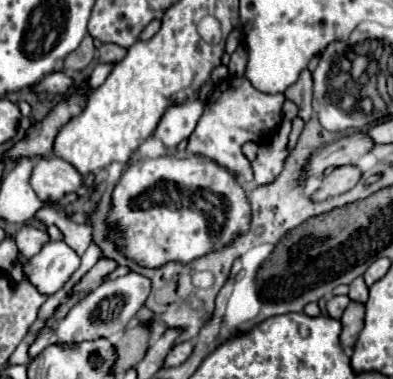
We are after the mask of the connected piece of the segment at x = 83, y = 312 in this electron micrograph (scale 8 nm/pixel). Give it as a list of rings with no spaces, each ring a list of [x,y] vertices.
[[[127,274],[109,282],[103,282],[99,288],[83,296],[65,314],[65,318],[57,322],[51,342],[57,346],[63,346],[63,344],[81,344],[81,342],[97,340],[97,338],[109,338],[111,334],[121,332],[125,328],[125,324],[143,306],[147,296],[149,296],[149,280],[139,274]]]

